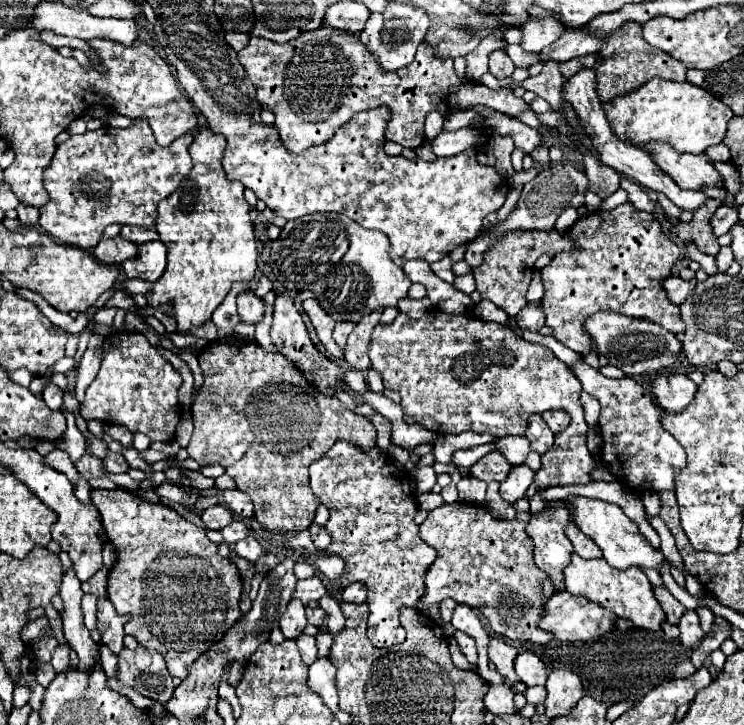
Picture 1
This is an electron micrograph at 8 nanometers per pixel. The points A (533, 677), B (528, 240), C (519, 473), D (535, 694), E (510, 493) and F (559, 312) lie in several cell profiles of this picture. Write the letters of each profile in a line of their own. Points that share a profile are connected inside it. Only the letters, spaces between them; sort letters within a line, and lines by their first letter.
A
B
C E
D
F

